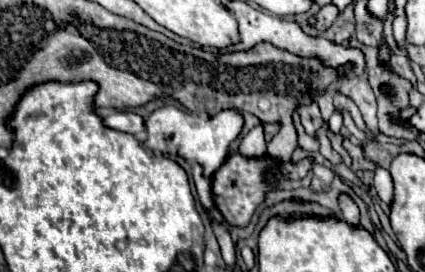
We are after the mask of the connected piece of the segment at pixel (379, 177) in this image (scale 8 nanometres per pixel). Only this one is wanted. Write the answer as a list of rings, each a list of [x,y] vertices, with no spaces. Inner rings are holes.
[[[376,168],[376,174],[374,174],[374,188],[376,188],[380,200],[390,206],[394,194],[392,194],[392,176],[390,176],[388,170]]]

